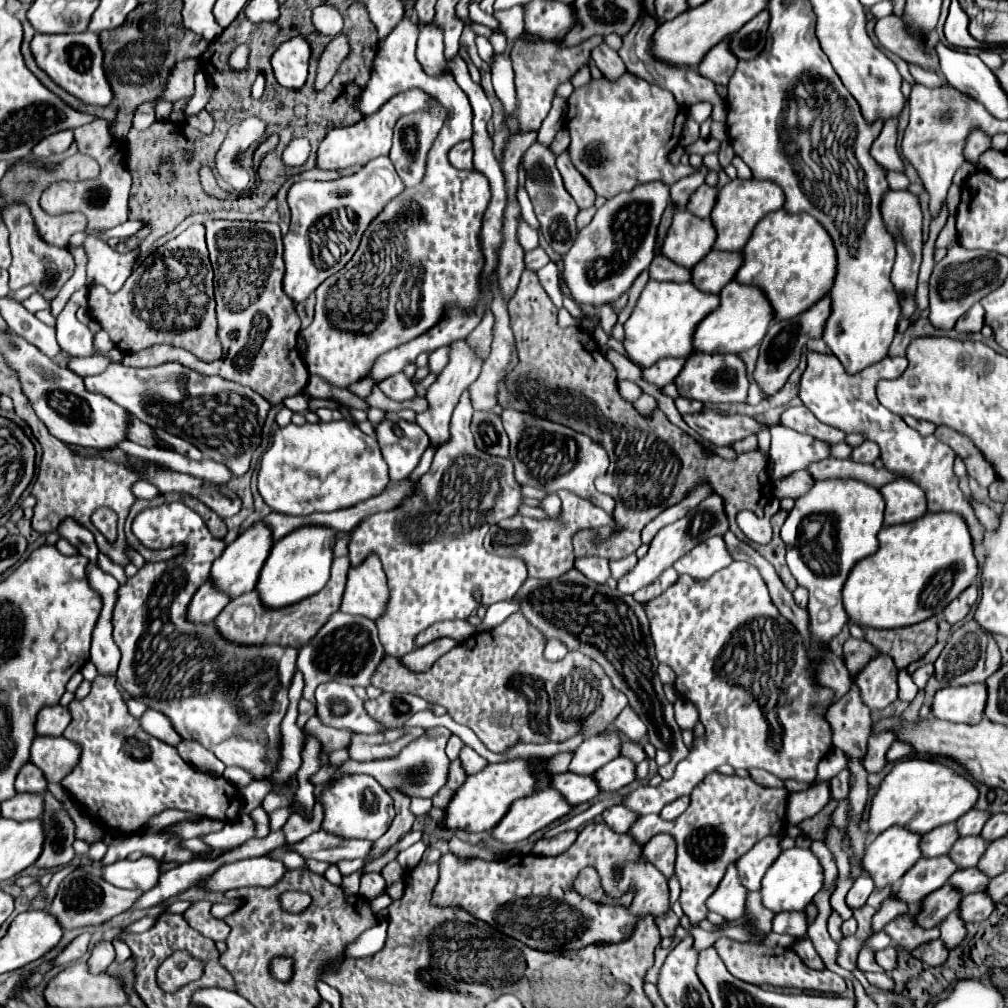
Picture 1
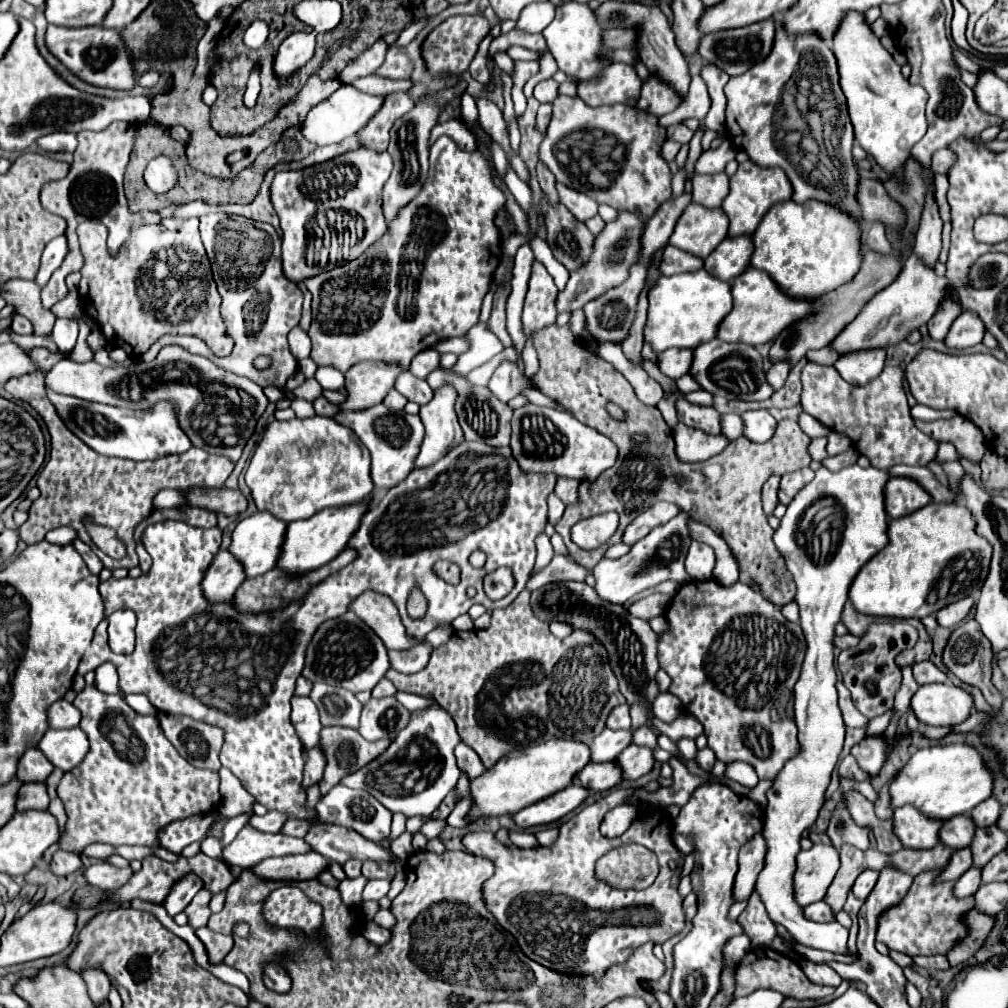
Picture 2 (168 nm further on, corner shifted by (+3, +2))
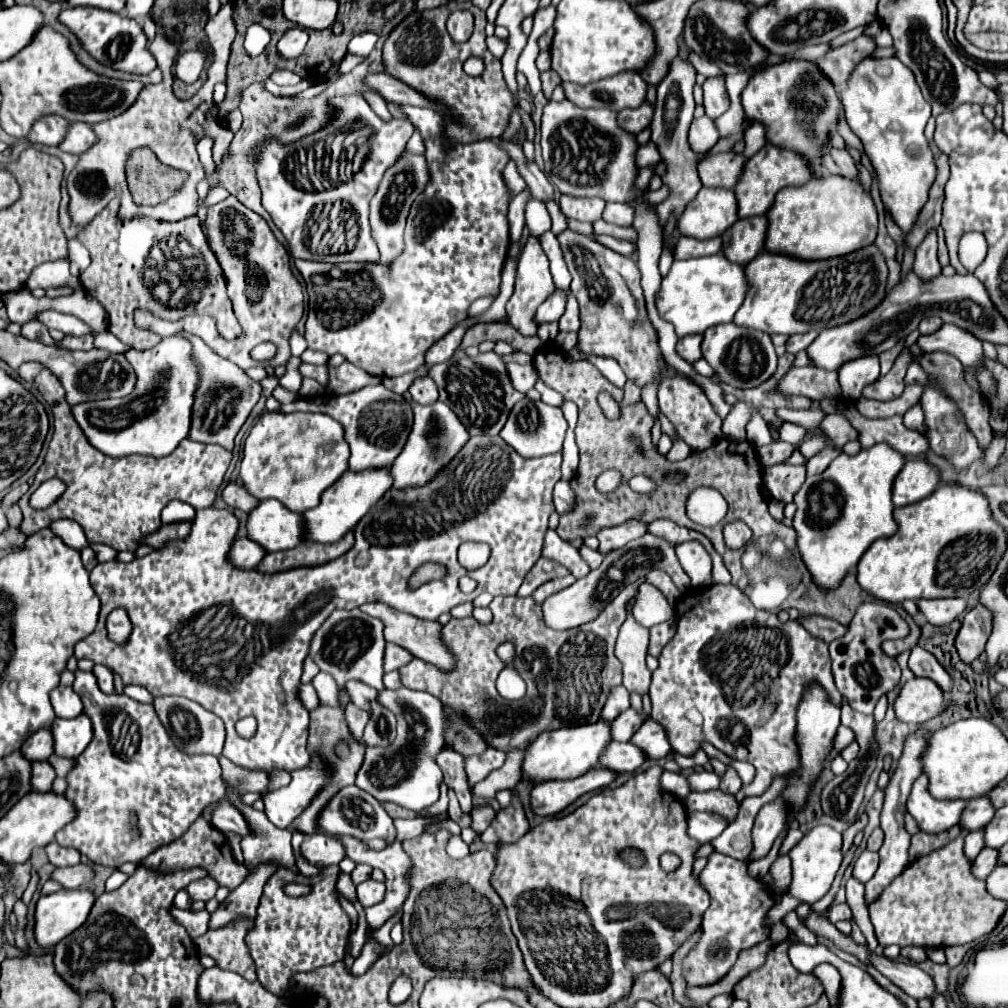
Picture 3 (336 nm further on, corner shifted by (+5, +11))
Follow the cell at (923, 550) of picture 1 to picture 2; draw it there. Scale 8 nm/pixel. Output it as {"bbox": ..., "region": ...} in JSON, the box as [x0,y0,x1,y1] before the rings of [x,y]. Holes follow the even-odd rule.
{"bbox":[849,502,993,620],"region":[[[931,502],[913,514],[891,520],[889,544],[855,576],[849,592],[851,602],[863,614],[923,620],[971,596],[973,590],[983,586],[993,554],[991,544],[975,532],[975,526],[973,514],[955,502]]]}

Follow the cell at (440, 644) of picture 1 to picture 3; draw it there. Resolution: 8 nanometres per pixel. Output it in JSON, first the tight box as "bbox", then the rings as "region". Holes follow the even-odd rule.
{"bbox":[385,643,413,671],"region":[[[387,643],[387,649],[385,649],[385,671],[401,669],[401,667],[407,665],[411,659],[413,659],[413,655],[409,655],[403,647],[393,645],[393,643]]]}

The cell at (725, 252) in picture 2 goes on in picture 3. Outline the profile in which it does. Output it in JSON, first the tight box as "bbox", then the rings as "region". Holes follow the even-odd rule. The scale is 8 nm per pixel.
{"bbox":[721,215,767,265],"region":[[[763,215],[739,219],[737,223],[733,223],[733,227],[729,227],[721,235],[723,239],[721,253],[737,265],[747,265],[763,251],[765,231],[767,231],[767,219]]]}

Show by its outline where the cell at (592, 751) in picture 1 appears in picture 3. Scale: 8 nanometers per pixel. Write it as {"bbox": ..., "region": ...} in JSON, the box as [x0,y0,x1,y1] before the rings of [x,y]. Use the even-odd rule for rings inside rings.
{"bbox":[609,709,647,741],"region":[[[635,709],[623,711],[615,721],[609,723],[609,727],[611,727],[611,741],[629,741],[645,719],[647,717],[643,713],[637,713]]]}

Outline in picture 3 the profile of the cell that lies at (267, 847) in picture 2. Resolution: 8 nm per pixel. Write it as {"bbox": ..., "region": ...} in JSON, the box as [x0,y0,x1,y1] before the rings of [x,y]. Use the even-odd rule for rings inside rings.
{"bbox":[211,805,251,837],"region":[[[221,805],[213,811],[213,819],[211,819],[211,825],[217,827],[219,831],[237,831],[241,837],[245,835],[251,835],[251,827],[245,819],[245,815],[237,809],[237,807],[231,807],[231,805]]]}

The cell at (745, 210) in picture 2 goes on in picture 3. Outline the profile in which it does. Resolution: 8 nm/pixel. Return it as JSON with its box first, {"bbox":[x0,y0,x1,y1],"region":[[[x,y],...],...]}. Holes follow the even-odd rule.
{"bbox":[733,143,811,219],"region":[[[767,143],[751,159],[747,159],[745,171],[741,173],[741,179],[737,181],[737,187],[733,189],[735,197],[737,197],[739,219],[765,215],[767,209],[773,205],[773,199],[775,199],[779,189],[805,185],[809,179],[811,179],[811,169],[807,167],[807,163],[803,163],[801,155],[797,155],[793,151],[787,151],[787,149],[773,147],[773,145]]]}

